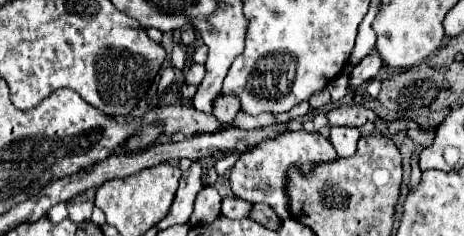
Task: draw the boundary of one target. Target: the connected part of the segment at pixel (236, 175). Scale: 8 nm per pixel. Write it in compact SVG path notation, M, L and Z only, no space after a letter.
M287 131L281 137L273 141L263 141L263 145L257 145L255 149L245 151L239 161L235 163L231 171L231 189L235 197L245 199L249 203L267 203L271 205L281 219L291 217L289 211L289 197L287 197L287 175L291 167L299 165L299 171L303 175L309 175L317 165L331 163L337 159L337 151L329 143L329 139L321 137L319 133L307 133L307 131Z

